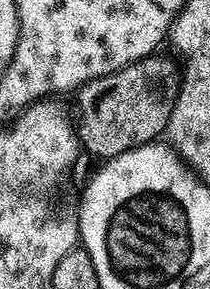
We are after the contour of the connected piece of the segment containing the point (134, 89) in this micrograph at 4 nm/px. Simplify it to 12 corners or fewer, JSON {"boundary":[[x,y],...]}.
{"boundary":[[143,57],[77,89],[98,159],[164,132],[177,71]]}

